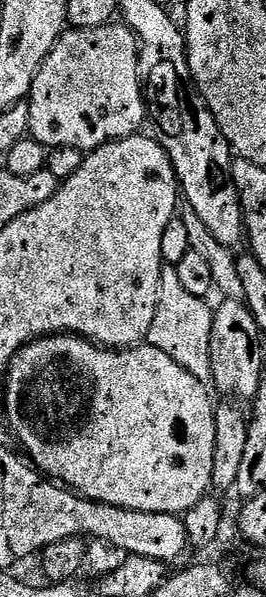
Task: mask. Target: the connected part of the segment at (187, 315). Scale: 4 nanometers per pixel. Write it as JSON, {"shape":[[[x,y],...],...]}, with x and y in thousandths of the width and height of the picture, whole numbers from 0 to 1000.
{"shape":[[[654,447],[613,449],[594,521],[556,566],[560,576],[617,588],[617,595],[677,608],[677,615],[703,618],[722,630],[763,635],[793,630],[789,563],[805,546],[805,518],[774,509],[763,499],[722,494],[692,484]]]}

